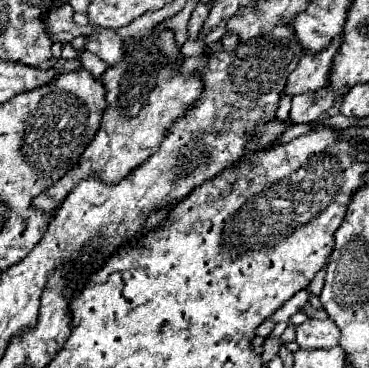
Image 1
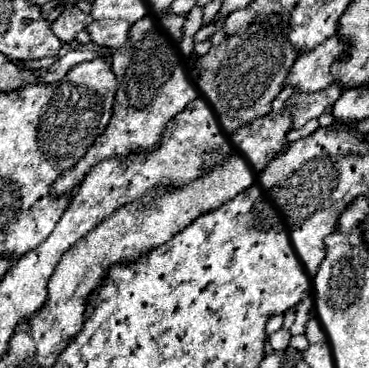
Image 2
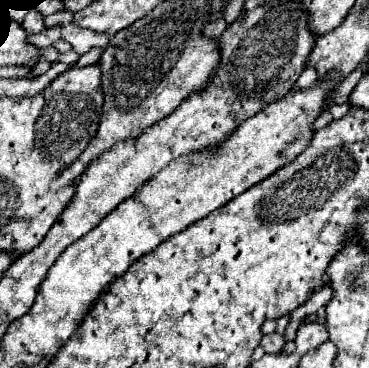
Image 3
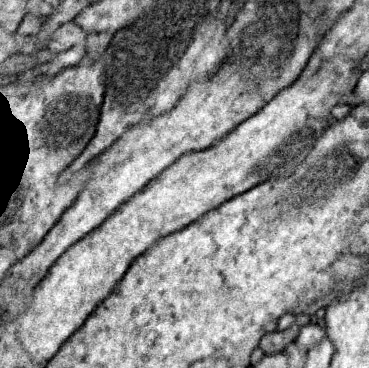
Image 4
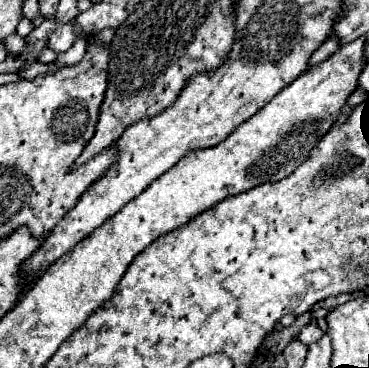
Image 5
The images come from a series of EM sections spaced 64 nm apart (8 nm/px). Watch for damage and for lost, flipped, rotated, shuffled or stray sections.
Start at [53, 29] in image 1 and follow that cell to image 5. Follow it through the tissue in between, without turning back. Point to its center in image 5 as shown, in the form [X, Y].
[15, 45]

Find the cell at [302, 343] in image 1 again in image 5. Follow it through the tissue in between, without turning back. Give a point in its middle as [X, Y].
[309, 335]

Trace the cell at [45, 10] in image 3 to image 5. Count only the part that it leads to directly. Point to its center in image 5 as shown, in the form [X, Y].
[30, 9]

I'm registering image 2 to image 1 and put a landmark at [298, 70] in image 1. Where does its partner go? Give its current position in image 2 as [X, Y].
[286, 78]

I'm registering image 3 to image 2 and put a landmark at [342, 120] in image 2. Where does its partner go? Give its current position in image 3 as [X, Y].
[354, 112]

